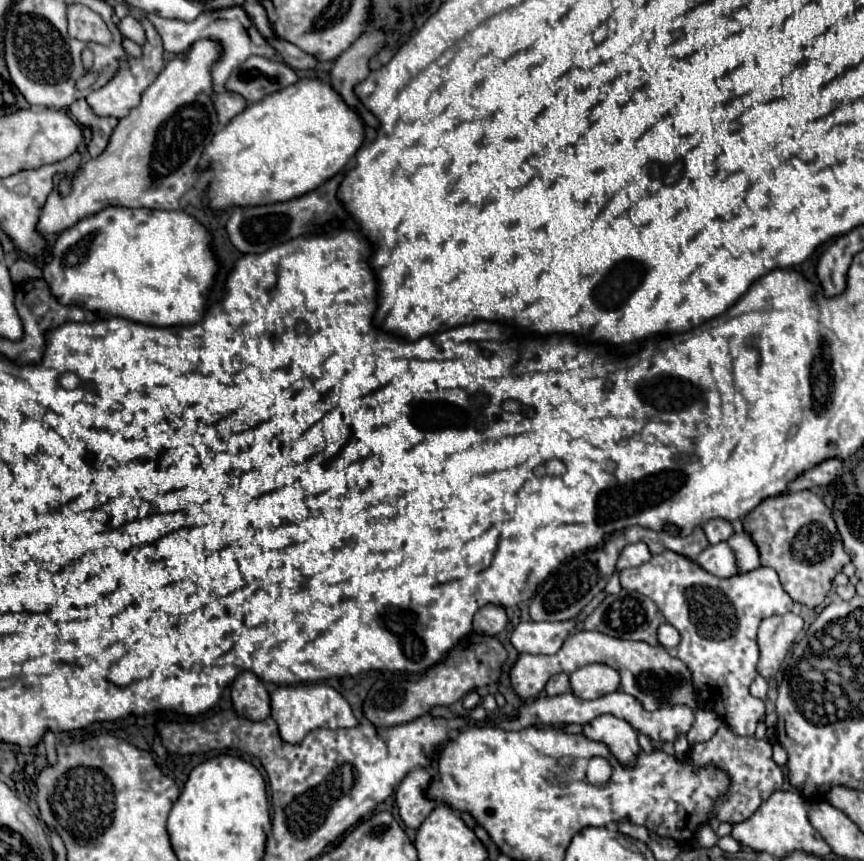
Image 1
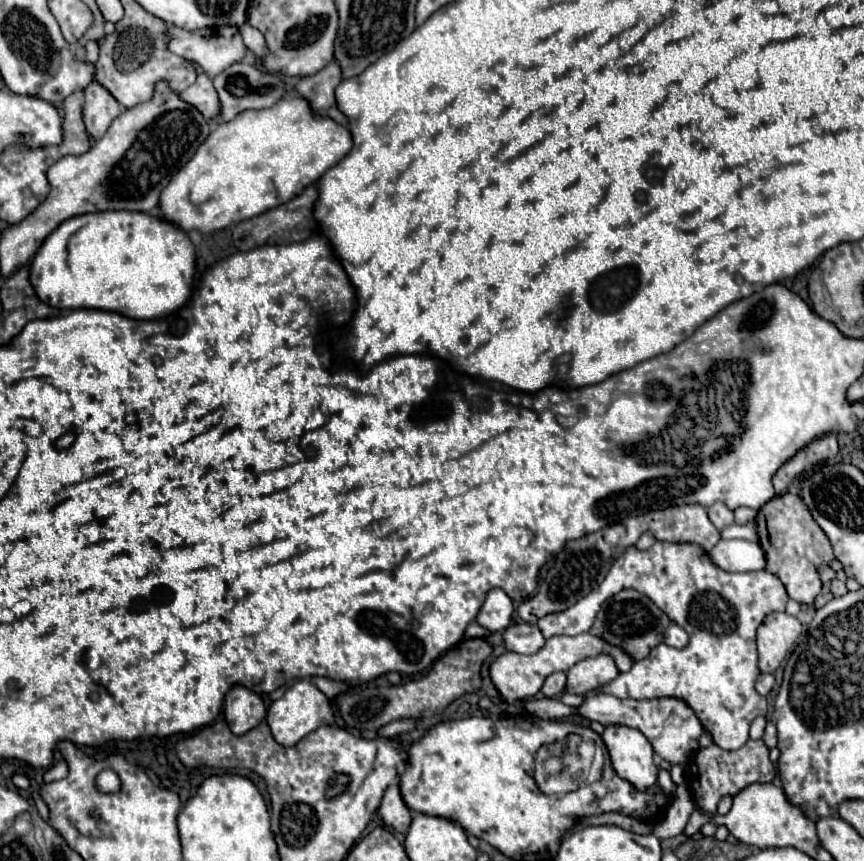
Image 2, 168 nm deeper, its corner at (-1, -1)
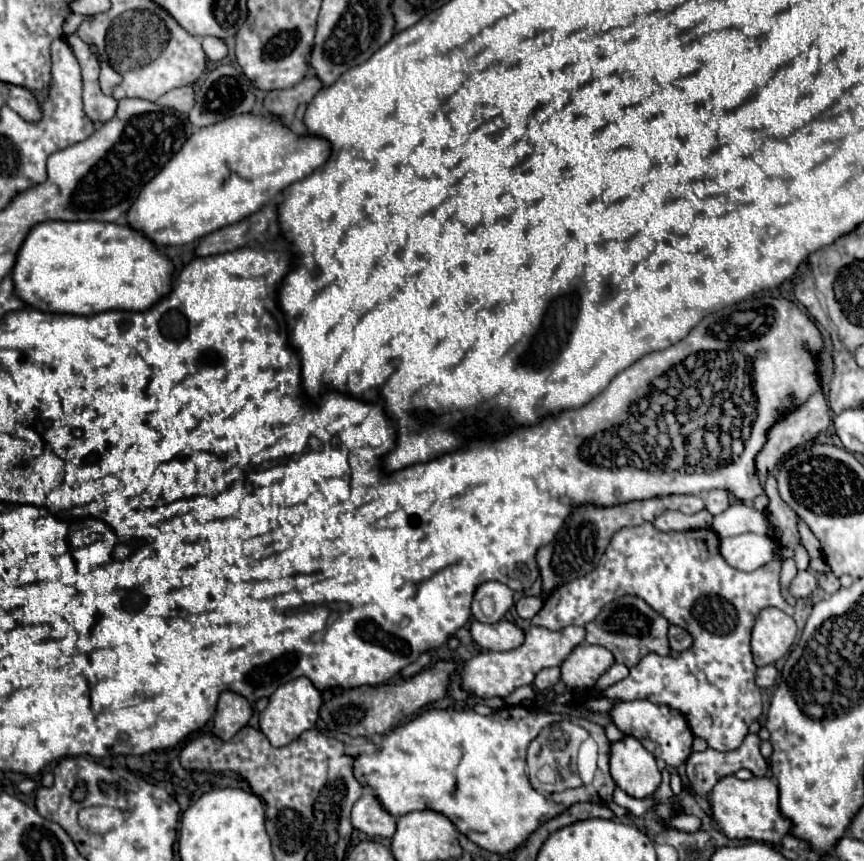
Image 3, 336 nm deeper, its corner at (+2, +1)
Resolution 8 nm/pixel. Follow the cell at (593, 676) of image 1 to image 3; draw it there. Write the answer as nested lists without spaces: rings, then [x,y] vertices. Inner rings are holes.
[[[577,645],[561,663],[561,681],[569,689],[589,689],[613,663],[615,659],[609,649],[601,645]]]

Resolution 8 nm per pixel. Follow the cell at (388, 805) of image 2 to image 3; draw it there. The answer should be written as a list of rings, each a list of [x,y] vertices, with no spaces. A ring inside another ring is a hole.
[[[365,789],[363,795],[357,799],[351,811],[351,825],[365,833],[367,837],[393,837],[395,833],[395,817],[389,813],[383,813],[379,809],[379,801],[375,801],[375,795],[371,789]]]

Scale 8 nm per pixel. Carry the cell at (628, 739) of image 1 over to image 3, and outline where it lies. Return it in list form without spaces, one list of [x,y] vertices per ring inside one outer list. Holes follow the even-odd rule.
[[[625,737],[611,745],[611,775],[635,799],[651,797],[661,785],[655,757],[635,737]]]

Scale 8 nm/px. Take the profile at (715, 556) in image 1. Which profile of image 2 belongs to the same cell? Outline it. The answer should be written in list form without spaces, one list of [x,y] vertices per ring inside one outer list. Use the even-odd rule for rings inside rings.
[[[720,539],[714,549],[708,551],[708,555],[720,569],[734,573],[760,571],[766,565],[760,543],[746,543],[744,539]]]

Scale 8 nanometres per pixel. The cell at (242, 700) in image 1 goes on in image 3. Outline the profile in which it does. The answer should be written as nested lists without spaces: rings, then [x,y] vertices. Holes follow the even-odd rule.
[[[225,691],[219,697],[217,713],[213,717],[213,733],[221,741],[229,741],[235,737],[239,729],[243,729],[249,723],[251,715],[253,715],[253,707],[245,697]]]

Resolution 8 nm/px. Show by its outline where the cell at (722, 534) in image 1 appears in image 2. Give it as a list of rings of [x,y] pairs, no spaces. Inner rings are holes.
[[[714,503],[708,507],[708,517],[712,521],[712,525],[722,531],[724,527],[732,525],[734,523],[734,513],[724,505],[724,503]]]

